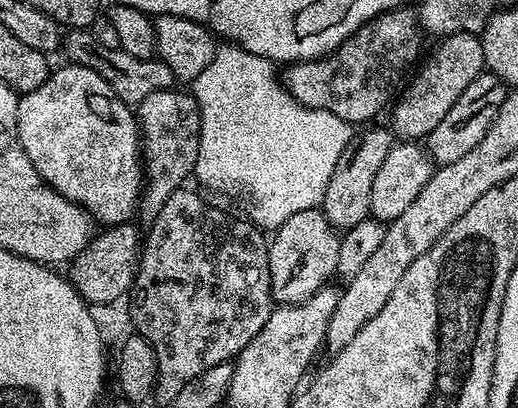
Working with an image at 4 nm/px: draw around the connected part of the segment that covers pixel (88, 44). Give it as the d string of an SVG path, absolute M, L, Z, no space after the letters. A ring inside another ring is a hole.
M89 30L67 31L60 48L63 53L66 51L65 59L69 63L96 70L96 74L100 74L100 78L104 78L110 83L110 89L114 91L115 96L131 106L144 102L144 98L148 98L148 94L160 90L171 90L176 84L172 70L168 70L168 66L163 60L132 58L132 54L128 54L123 48L109 48L96 42L96 38Z

